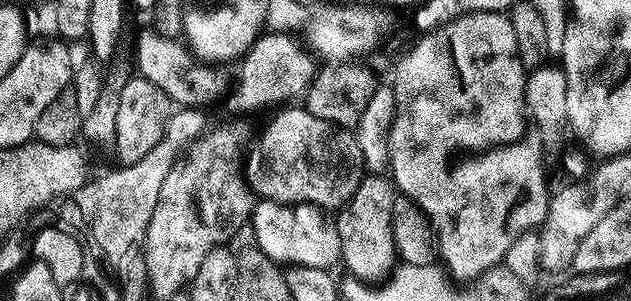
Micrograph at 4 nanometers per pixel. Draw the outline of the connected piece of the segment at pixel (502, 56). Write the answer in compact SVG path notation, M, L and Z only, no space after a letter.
M470 16L456 18L445 26L438 26L420 35L421 39L402 56L393 70L391 85L395 96L393 123L389 128L389 168L392 185L398 195L404 196L425 216L432 233L435 235L435 250L441 253L440 265L447 271L450 279L458 278L462 284L468 284L487 272L492 266L504 263L505 253L513 242L518 241L528 230L536 231L544 224L548 215L551 189L545 183L545 170L541 167L540 141L528 142L525 139L527 115L525 112L525 76L526 67L521 65L517 56L513 25L505 16Z

